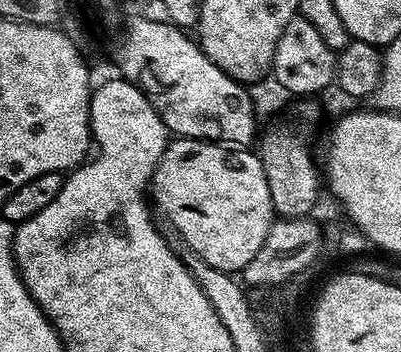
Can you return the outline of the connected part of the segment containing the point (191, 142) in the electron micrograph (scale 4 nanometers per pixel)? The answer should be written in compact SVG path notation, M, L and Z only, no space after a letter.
M177 137L170 140L162 149L161 158L157 164L157 170L153 172L151 182L151 190L153 189L153 197L157 200L158 207L165 212L166 219L177 228L178 235L185 240L184 244L188 248L194 249L204 261L211 263L211 267L234 275L240 274L247 267L247 263L251 263L251 259L255 259L255 251L259 251L259 247L263 247L263 239L267 239L267 231L275 220L273 204L271 203L271 191L267 191L267 175L263 175L263 163L256 152L249 152L253 151L245 147L226 147L216 141L203 141L199 137Z

